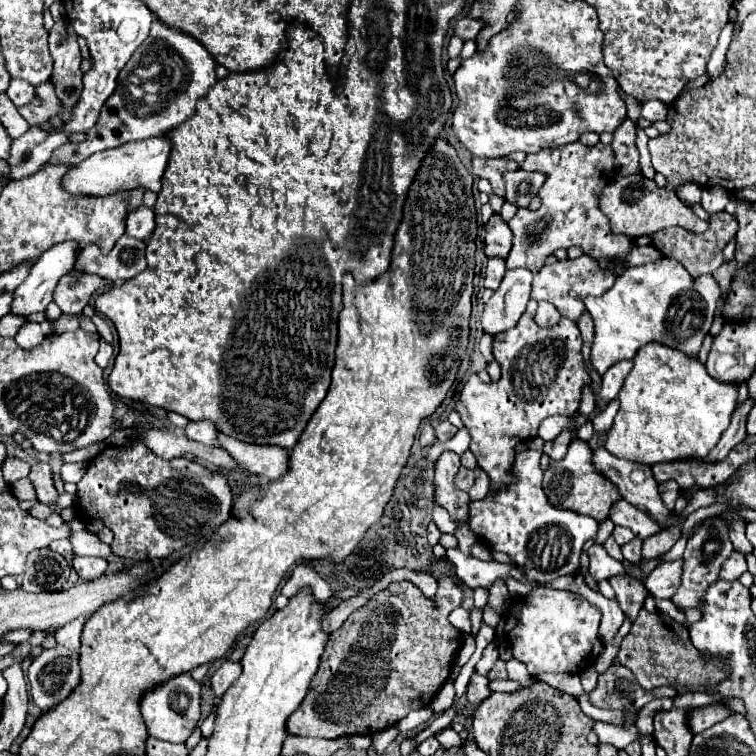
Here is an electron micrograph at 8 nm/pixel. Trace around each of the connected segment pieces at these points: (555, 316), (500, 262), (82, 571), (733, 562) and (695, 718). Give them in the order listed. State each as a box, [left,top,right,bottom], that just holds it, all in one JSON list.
[[535,302,561,328],[483,258,505,288],[73,556,107,580],[719,552,747,580],[689,706,731,734]]

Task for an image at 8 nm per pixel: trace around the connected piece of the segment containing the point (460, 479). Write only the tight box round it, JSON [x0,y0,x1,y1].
[455,466,475,492]

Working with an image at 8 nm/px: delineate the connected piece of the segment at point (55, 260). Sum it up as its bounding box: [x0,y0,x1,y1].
[13,242,79,314]

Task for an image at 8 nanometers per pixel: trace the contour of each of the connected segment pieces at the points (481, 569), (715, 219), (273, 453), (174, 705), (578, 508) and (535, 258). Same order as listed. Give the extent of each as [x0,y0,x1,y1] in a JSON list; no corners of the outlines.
[[447,548,525,590],[653,212,739,278],[219,434,289,480],[141,672,201,742],[543,438,621,520],[507,142,635,276]]

